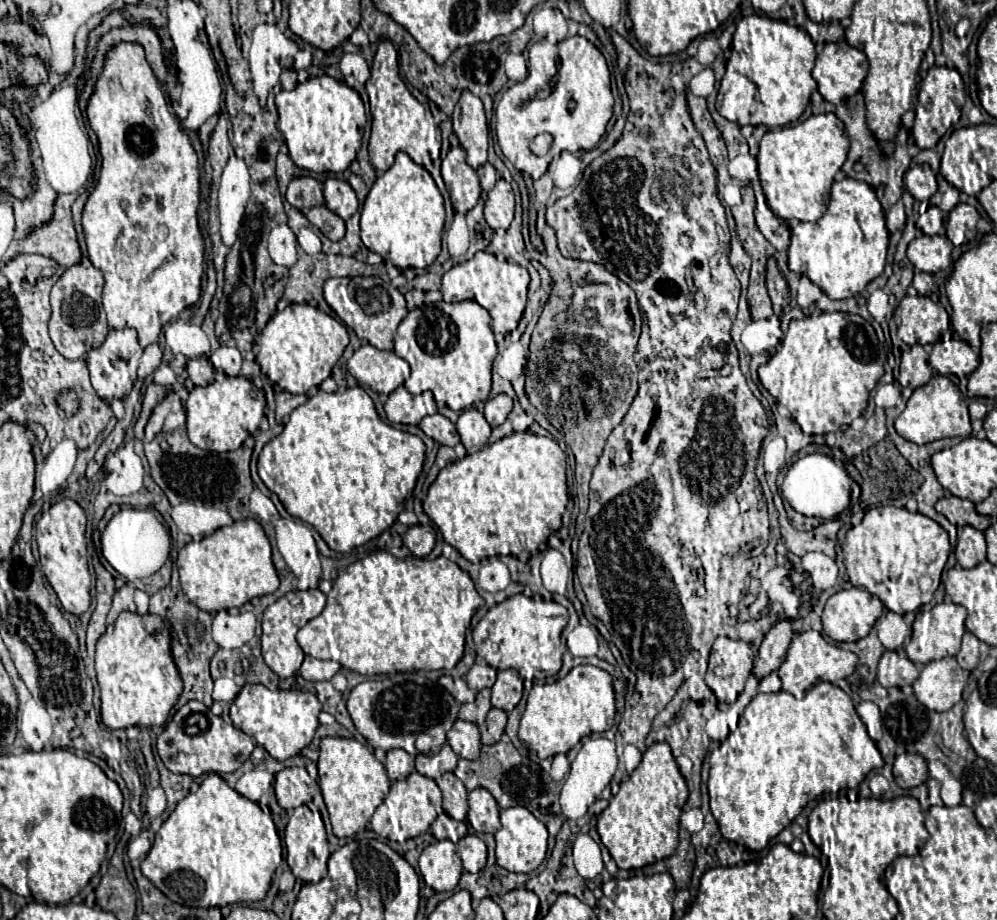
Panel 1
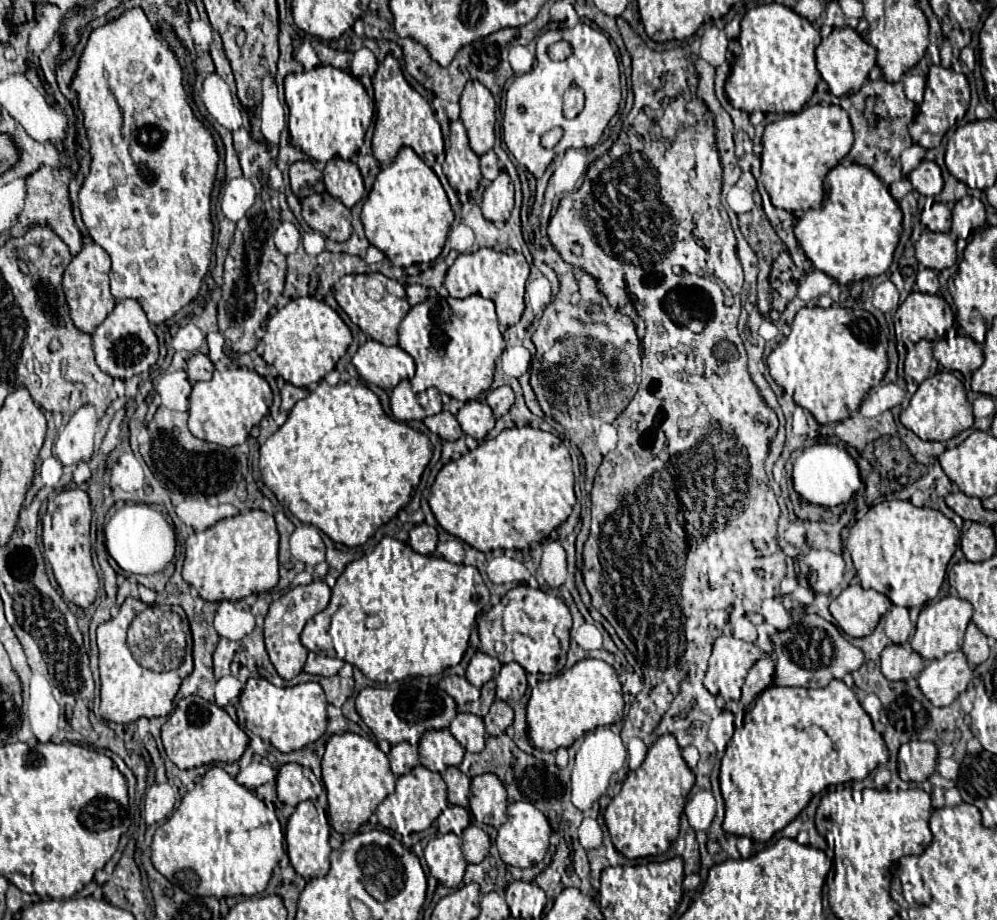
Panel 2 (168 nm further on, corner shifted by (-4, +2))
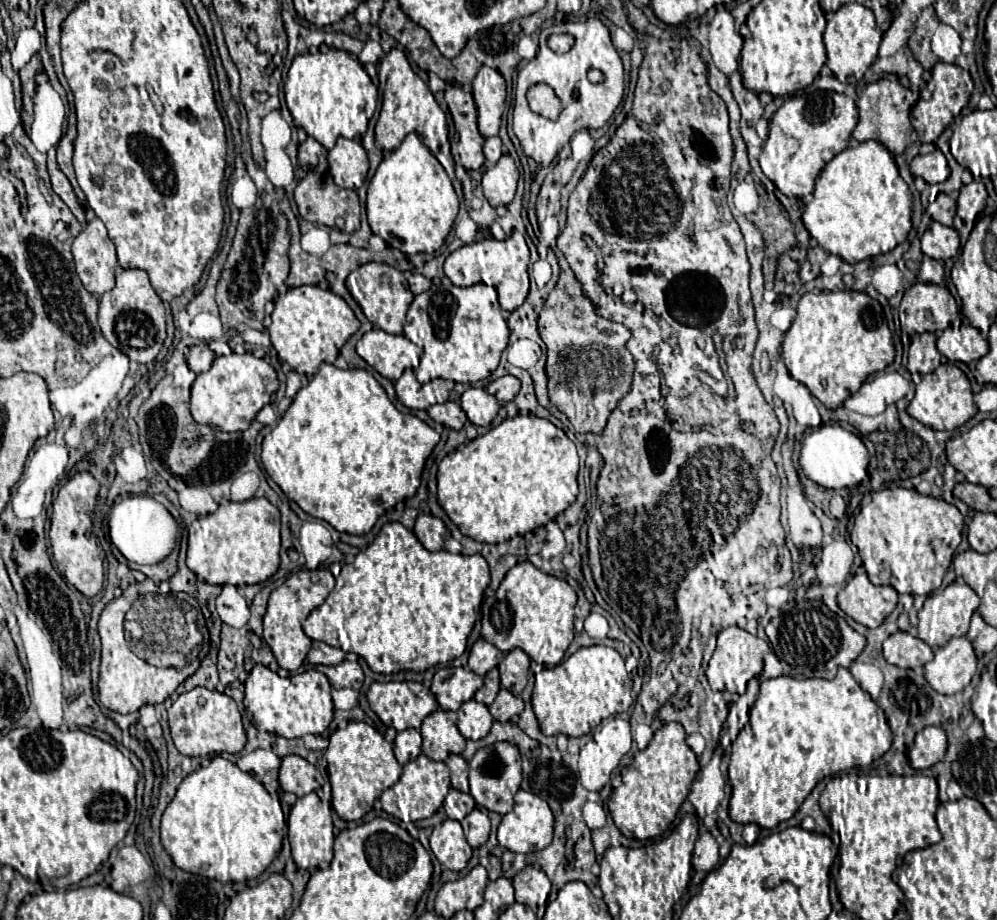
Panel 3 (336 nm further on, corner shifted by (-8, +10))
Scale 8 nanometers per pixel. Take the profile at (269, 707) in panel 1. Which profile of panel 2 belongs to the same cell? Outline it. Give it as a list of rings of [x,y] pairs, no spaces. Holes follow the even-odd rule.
[[[264,677],[248,679],[244,691],[240,693],[238,719],[240,725],[272,743],[278,751],[290,753],[302,749],[326,731],[326,695],[318,683],[298,683],[294,687],[276,687]]]

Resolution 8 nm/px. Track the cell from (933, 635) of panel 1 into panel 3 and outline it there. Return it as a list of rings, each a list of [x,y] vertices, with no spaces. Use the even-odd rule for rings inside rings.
[[[952,583],[948,585],[944,591],[930,595],[924,601],[924,607],[918,613],[918,637],[928,643],[930,647],[940,647],[944,643],[948,643],[952,637],[962,637],[968,631],[970,625],[970,617],[976,611],[976,607],[980,605],[978,595],[966,585],[966,583]]]

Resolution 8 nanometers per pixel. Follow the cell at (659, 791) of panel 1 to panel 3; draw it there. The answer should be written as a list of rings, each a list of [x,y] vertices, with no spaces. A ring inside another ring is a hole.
[[[666,723],[654,733],[650,745],[644,751],[638,751],[634,763],[626,769],[622,785],[614,789],[608,801],[610,815],[622,835],[644,841],[662,837],[670,829],[700,769],[696,755],[684,739],[686,733],[680,723]]]

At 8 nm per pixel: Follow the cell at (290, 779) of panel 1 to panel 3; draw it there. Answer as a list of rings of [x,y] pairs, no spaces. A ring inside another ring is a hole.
[[[286,755],[280,765],[280,787],[296,797],[316,791],[320,787],[316,781],[316,767],[304,757]]]

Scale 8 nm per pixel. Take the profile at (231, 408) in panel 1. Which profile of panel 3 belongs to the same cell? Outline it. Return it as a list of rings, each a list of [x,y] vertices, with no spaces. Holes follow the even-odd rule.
[[[232,353],[228,357],[216,357],[210,371],[200,373],[192,383],[192,397],[190,397],[190,413],[196,423],[208,425],[218,431],[234,433],[246,431],[254,421],[256,413],[272,403],[272,395],[268,393],[268,385],[276,385],[276,371],[264,359],[256,359],[252,353]]]

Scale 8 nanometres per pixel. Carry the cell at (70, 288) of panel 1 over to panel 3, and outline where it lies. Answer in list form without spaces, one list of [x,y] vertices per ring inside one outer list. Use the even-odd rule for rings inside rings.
[[[100,219],[88,221],[86,229],[74,239],[72,255],[76,263],[76,273],[94,297],[102,297],[116,285],[116,249],[110,241],[106,227]]]

